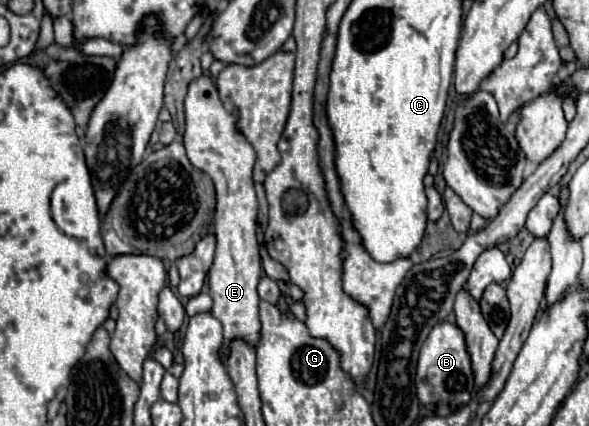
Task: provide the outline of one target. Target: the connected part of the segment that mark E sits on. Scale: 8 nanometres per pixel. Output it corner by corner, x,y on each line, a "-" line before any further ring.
202,74
188,84
188,94
184,100
186,128
184,128
184,146
190,162
208,172
216,186
216,212
214,212
214,230
216,230
216,256
208,272
210,296
214,298
212,314
222,322
224,328
224,356
228,356
228,336
248,336
252,344
260,338
260,320
258,320
258,302
260,296
256,286
260,282
262,264
256,242
256,192
252,180
252,168
256,162
256,152
244,134
238,130
238,110
228,112
218,96
214,78

